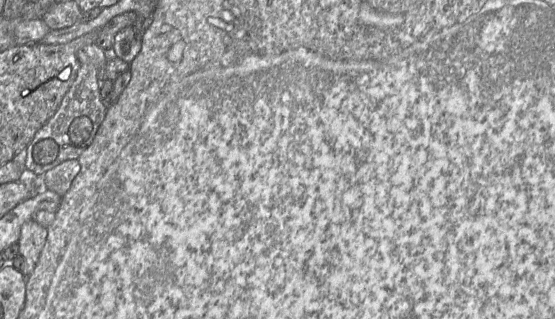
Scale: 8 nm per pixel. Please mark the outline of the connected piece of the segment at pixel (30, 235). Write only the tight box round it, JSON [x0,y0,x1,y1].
[18,220,47,276]

